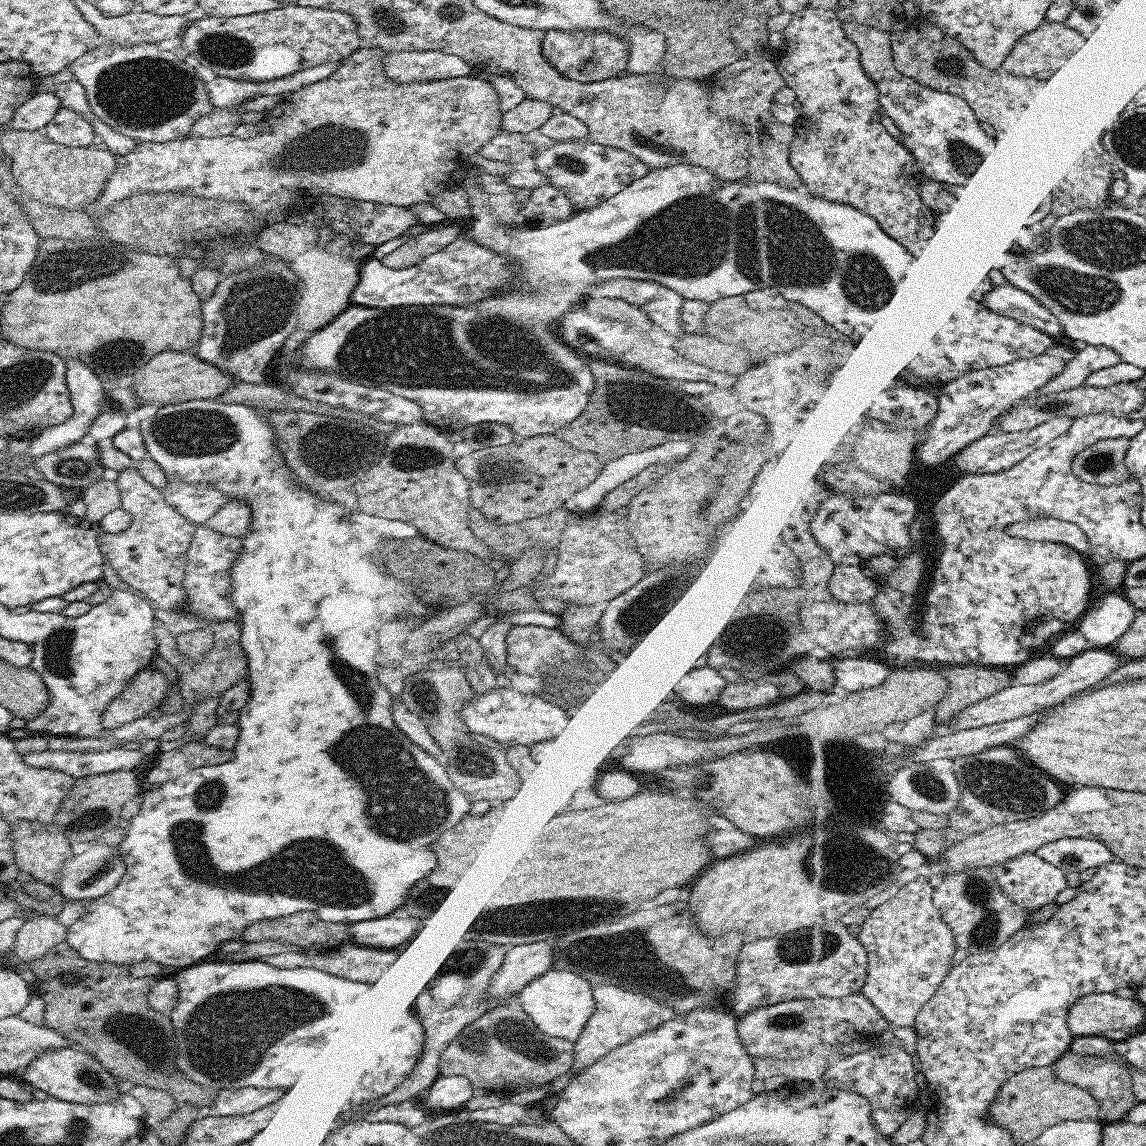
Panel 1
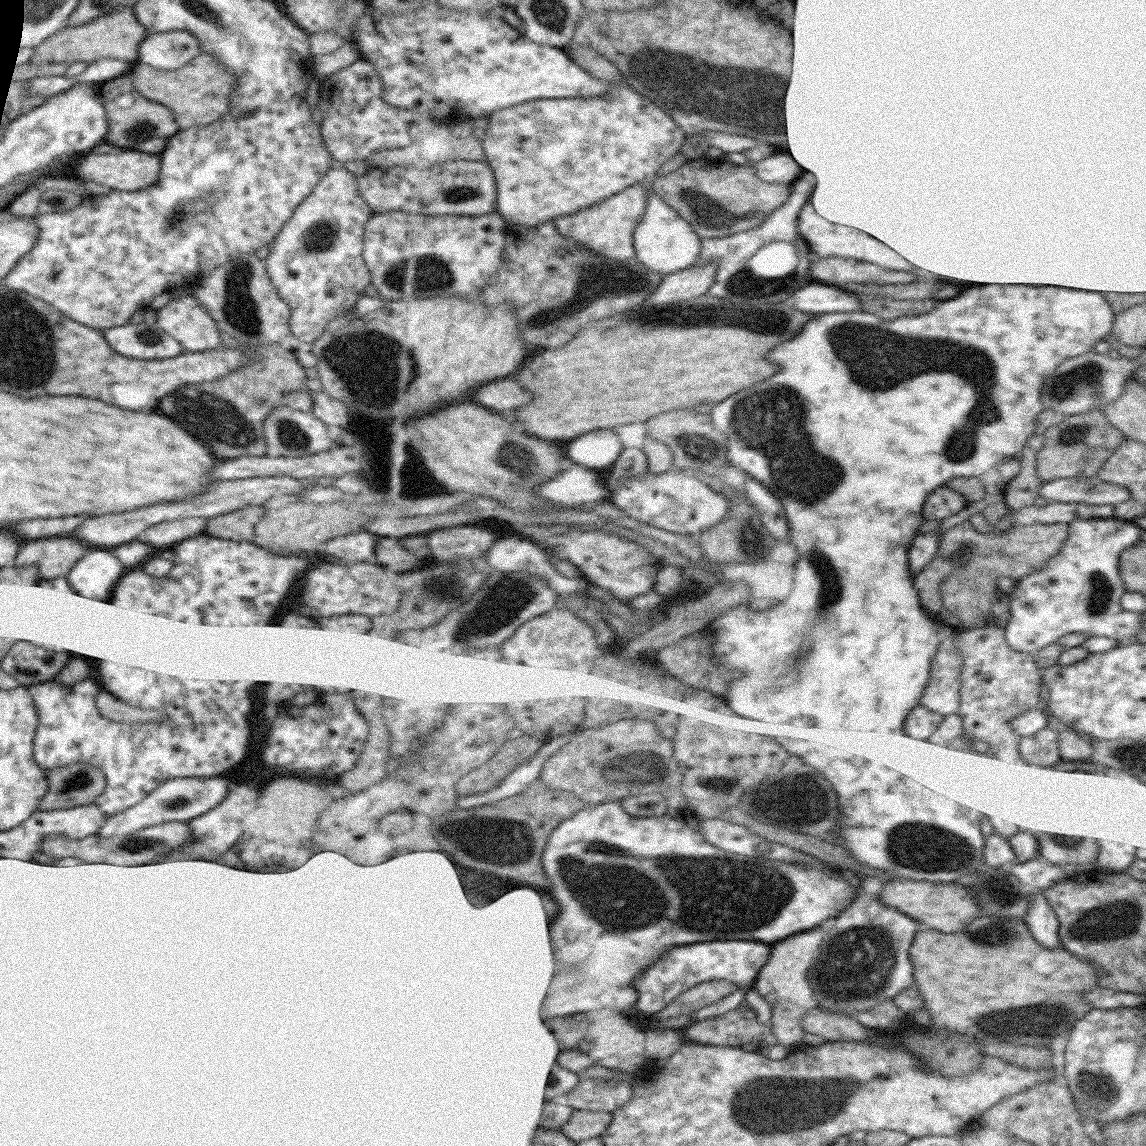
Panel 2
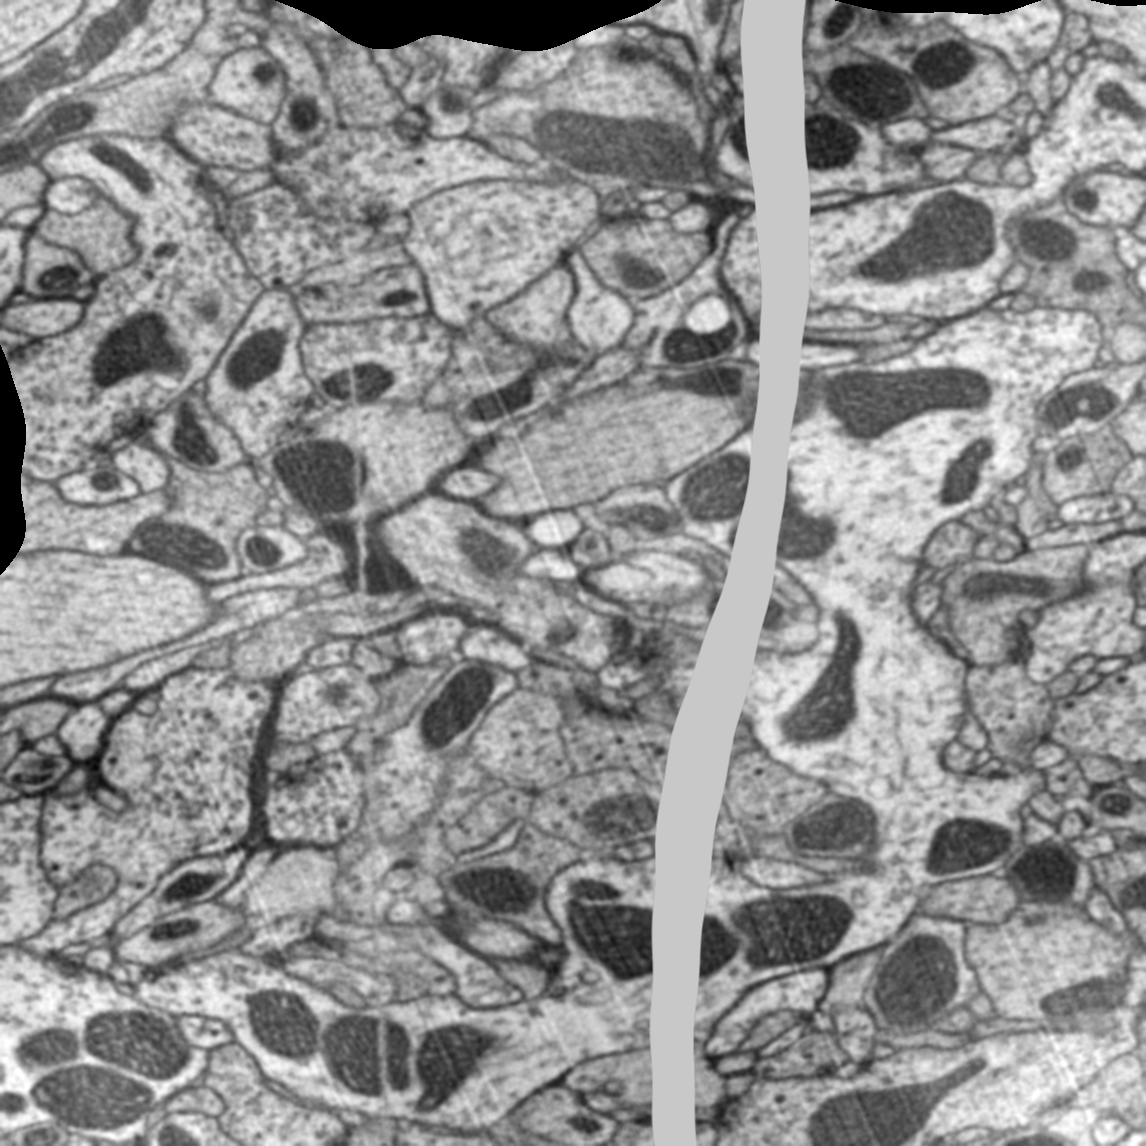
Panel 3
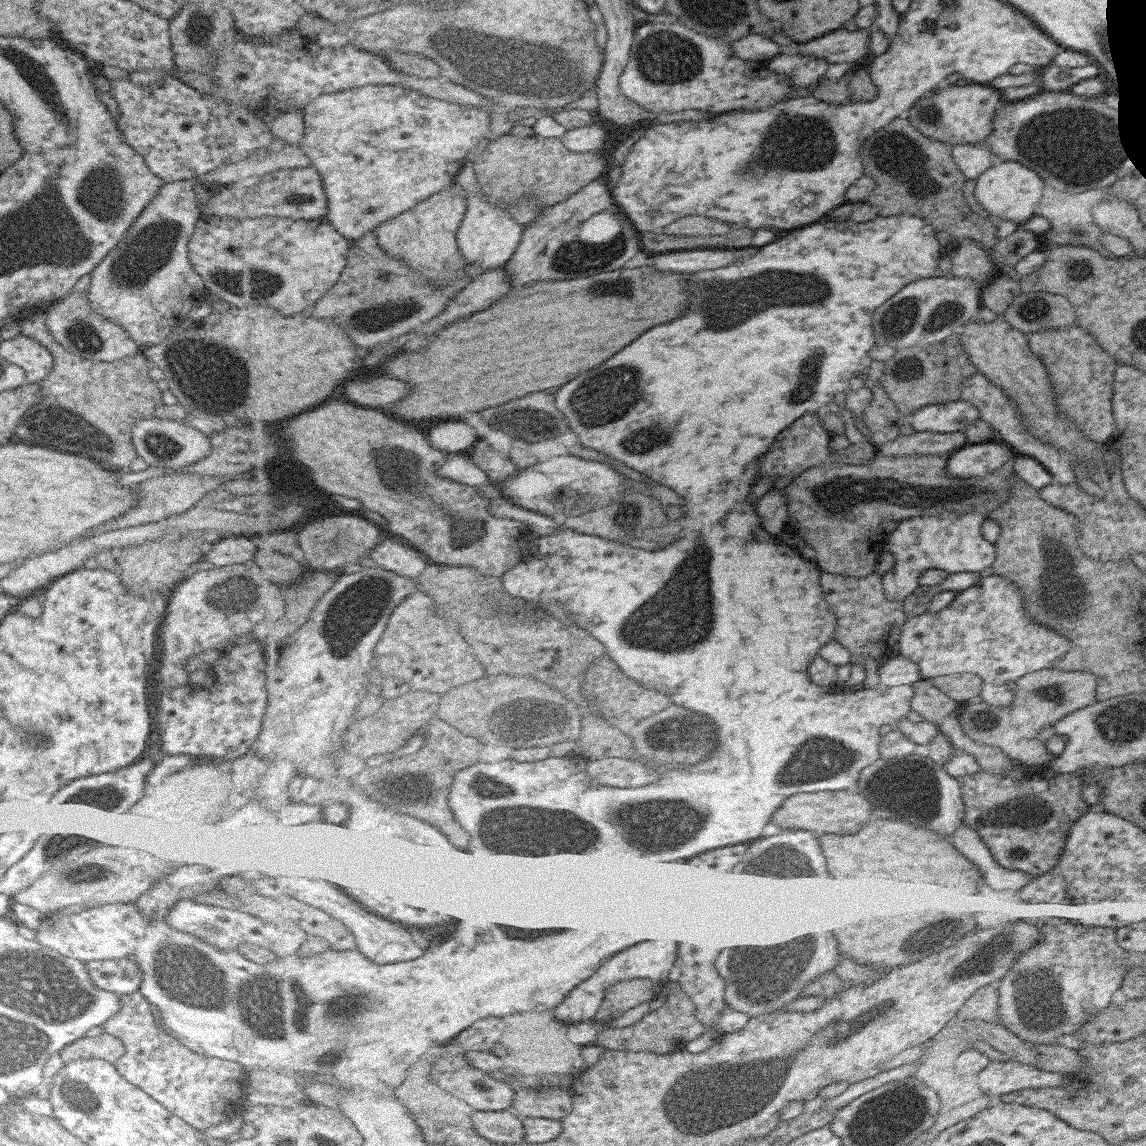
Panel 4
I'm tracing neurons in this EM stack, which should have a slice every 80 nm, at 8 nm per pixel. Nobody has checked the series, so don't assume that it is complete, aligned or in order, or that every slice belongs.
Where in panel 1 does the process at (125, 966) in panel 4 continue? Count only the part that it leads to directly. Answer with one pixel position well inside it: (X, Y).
(1015, 303)

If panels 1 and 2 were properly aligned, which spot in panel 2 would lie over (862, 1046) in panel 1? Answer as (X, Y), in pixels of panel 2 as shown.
(374, 156)

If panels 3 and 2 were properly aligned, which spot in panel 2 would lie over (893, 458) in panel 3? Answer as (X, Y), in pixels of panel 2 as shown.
(896, 412)

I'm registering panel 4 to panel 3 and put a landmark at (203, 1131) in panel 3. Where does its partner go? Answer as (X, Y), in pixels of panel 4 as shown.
(102, 1076)

